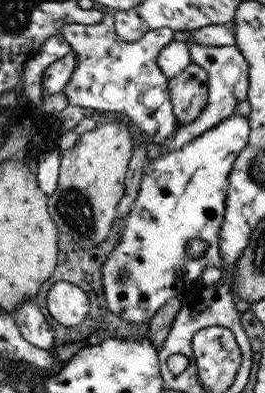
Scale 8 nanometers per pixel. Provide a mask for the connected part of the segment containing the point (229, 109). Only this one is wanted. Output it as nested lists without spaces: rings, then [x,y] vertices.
[[[192,42],[189,44],[190,58],[193,63],[203,67],[208,76],[208,98],[204,110],[197,116],[196,120],[185,125],[179,123],[177,129],[167,138],[163,145],[158,145],[160,154],[167,154],[181,150],[187,144],[193,142],[196,137],[203,135],[205,131],[215,127],[224,119],[231,117],[235,113],[235,107],[240,101],[245,101],[248,96],[249,86],[249,66],[237,45],[227,45],[222,47],[201,46]]]

